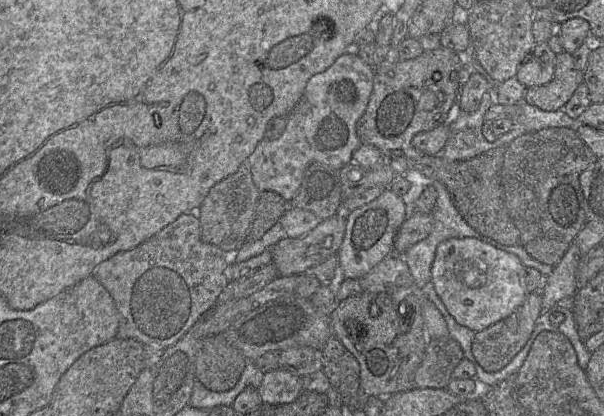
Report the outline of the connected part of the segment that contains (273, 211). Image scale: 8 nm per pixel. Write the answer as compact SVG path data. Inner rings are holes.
M260 192L246 241L260 239L280 221L288 208L289 203L278 193Z

